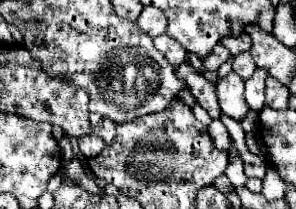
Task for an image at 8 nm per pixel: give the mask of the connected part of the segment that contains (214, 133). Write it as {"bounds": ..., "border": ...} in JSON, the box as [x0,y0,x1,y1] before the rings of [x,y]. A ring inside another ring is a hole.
{"bounds":[210,119,230,151],"border":[[[214,119],[210,123],[210,137],[212,137],[212,141],[218,141],[220,149],[226,149],[226,151],[230,149],[230,135],[228,135],[228,131],[226,131],[226,127],[224,127],[222,121]]]}

